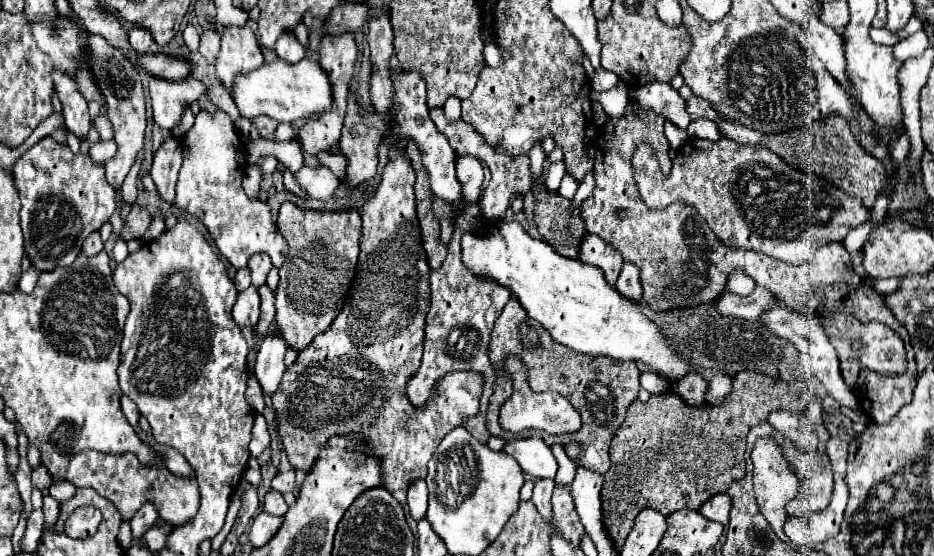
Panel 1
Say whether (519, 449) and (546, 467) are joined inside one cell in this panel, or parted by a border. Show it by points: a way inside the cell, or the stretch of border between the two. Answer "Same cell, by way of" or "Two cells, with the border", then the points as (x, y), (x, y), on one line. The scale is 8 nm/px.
Same cell, by way of (535, 460)

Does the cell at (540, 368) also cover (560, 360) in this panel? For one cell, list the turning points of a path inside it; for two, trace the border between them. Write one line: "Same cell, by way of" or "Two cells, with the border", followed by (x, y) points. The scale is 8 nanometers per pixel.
Same cell, by way of (549, 367)

